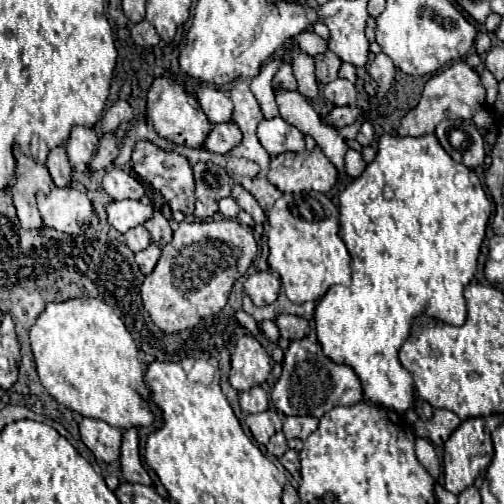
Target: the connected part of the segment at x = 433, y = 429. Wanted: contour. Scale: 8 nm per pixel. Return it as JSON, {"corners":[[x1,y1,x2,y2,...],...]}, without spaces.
{"corners":[[435,409,431,419,415,423,413,427,415,427,415,435,417,437,425,437,433,445,441,447,449,439,449,435,459,427,459,423,461,423,461,419,453,411]]}

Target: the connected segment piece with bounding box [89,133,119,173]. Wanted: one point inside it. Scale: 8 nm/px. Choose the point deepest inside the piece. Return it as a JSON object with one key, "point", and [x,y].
{"point":[107,151]}

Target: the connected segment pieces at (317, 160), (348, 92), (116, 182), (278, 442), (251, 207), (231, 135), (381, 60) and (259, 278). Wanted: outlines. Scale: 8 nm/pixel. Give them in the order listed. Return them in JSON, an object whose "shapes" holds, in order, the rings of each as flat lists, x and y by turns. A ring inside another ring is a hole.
{"shapes":[[[305,135,305,151,283,153,273,157,267,179,281,193,299,193,299,191,329,193,329,189,337,181,337,169,319,151,315,140]],[[337,77,335,81,323,85,323,97,335,107,343,107,343,105,353,107,357,103,357,89,347,79]],[[113,167,105,173,103,189,113,199,141,199,145,193,141,183,133,175,119,167]],[[279,431,279,433,275,433,275,435,269,439,269,443,267,443,267,453,269,453,269,455,273,455,273,457,281,457,287,449,289,449,289,447,287,447,285,435,283,435,281,431]],[[233,185,233,193,231,193,231,197,237,201,237,205,239,205,243,211,247,211,247,213,255,219,255,223,263,223,263,221,267,219,265,213,263,213,263,209,259,207,257,199,255,199,245,187]],[[229,121,229,123,215,125,209,131,209,135,205,139,205,149,213,151,213,153,227,153,239,141,241,141,241,131,233,121]],[[379,53,379,55,373,57,371,65,367,65,367,71,379,83,379,95,385,95,389,91,389,87,391,87,393,75,395,75,393,61,385,53]],[[257,271,247,277,245,293,251,297,255,305,269,305,277,299,281,289,279,279,271,271]]]}

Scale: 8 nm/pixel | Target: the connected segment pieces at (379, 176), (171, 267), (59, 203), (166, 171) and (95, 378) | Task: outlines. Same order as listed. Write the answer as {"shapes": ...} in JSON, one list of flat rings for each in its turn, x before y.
{"shapes":[[[427,133,423,137,401,137,401,135,381,135,379,143,377,143,377,155,375,159,365,167,363,175,359,175,357,179,353,179,345,191,339,195,339,235,345,241,349,255,351,255,351,271,353,271,353,281,349,287,341,287,335,285,331,287,325,297,317,303,315,307,315,329,317,329,317,339,323,347,323,353,335,361,335,363,343,363,353,367,353,371,357,373,361,385,363,385,363,393,365,399,373,405,383,405,389,409,395,409,397,413,405,413,411,405,413,405,413,379,409,375,409,371,399,363,397,351,403,345,403,341,409,337,409,327,415,315,419,313,427,313,429,317,435,317,439,321,445,321,449,325,463,325,465,317,467,317,467,309,465,309,465,297,463,297,463,289,465,285,473,279,475,271,477,271,477,257,479,257,479,249,481,243,485,239,485,229,491,217,491,203,483,191,481,179,479,175,465,167,463,163,453,161,447,151,441,147,441,143,437,141,437,137,433,133]],[[235,219,181,221,171,243,163,247,153,273,149,273,141,285,143,307,149,311,153,323,165,333,193,327,199,319,225,307,233,283,241,273,247,273,255,255,257,243,251,229]],[[53,187,47,195,39,193,37,205,45,227,69,235,79,235,87,225,97,221,87,195,71,187]],[[137,141,131,153,131,163,135,173,147,181,153,189,161,191,161,195,165,197,165,201,169,203,169,207,173,211,183,211,187,217,193,215,195,209,195,181,193,181,193,171,189,161,175,153,175,151,165,151,161,147,157,147,151,141]],[[81,297,61,303,47,303,45,311,31,327,31,349,37,365,41,385,65,407,83,415,101,419,117,429,123,427,147,427,153,423,153,415,147,403,147,387,143,383,143,367,139,363,137,345,117,317,117,313,101,299]]]}

